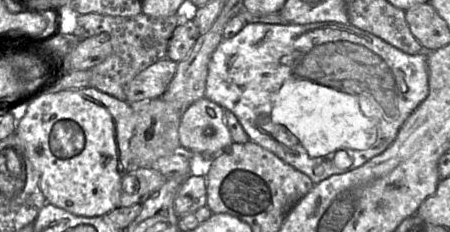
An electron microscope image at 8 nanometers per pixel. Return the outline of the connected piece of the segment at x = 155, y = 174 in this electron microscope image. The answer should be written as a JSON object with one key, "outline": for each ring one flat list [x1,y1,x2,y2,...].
{"outline":[[131,168,123,177,119,205,128,207,143,204,155,196,167,178,153,168]]}

